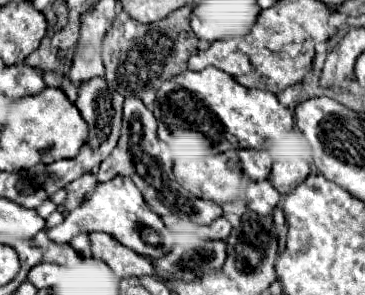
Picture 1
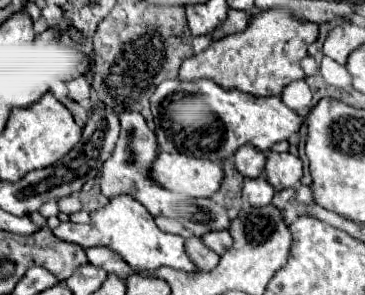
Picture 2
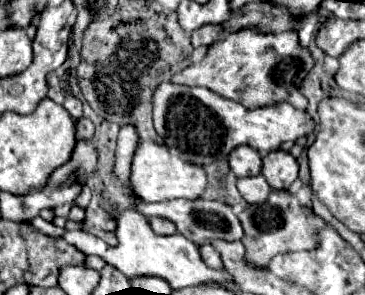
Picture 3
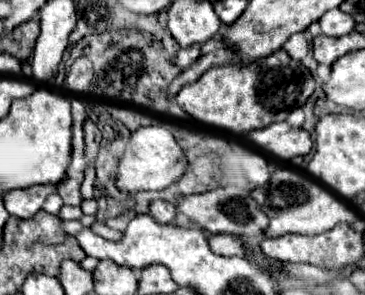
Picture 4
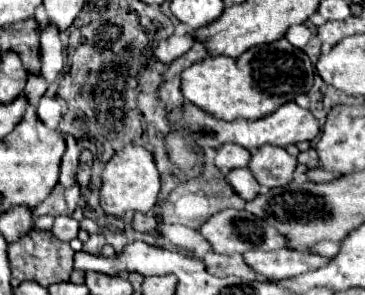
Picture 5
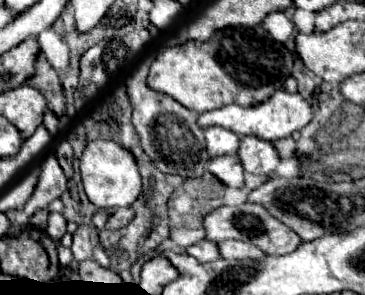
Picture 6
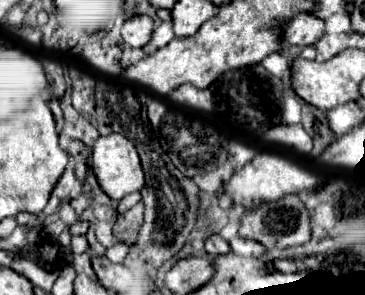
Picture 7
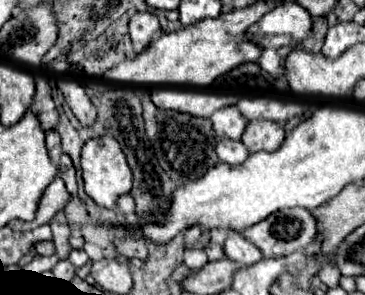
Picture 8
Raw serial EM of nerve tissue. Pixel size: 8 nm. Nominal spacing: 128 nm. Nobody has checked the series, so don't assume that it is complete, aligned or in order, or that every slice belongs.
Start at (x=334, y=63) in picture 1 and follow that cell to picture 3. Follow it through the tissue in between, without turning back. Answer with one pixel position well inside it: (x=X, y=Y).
(x=337, y=35)

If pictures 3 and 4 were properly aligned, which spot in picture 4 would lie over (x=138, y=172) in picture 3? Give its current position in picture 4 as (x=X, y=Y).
(x=143, y=156)

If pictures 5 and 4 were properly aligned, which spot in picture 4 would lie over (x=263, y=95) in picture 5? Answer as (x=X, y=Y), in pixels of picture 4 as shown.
(x=257, y=115)

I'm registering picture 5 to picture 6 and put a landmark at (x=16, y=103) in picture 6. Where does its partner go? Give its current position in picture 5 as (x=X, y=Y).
(x=2, y=89)

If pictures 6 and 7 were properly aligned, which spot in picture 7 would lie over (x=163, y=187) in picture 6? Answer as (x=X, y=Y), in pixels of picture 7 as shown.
(x=180, y=175)

